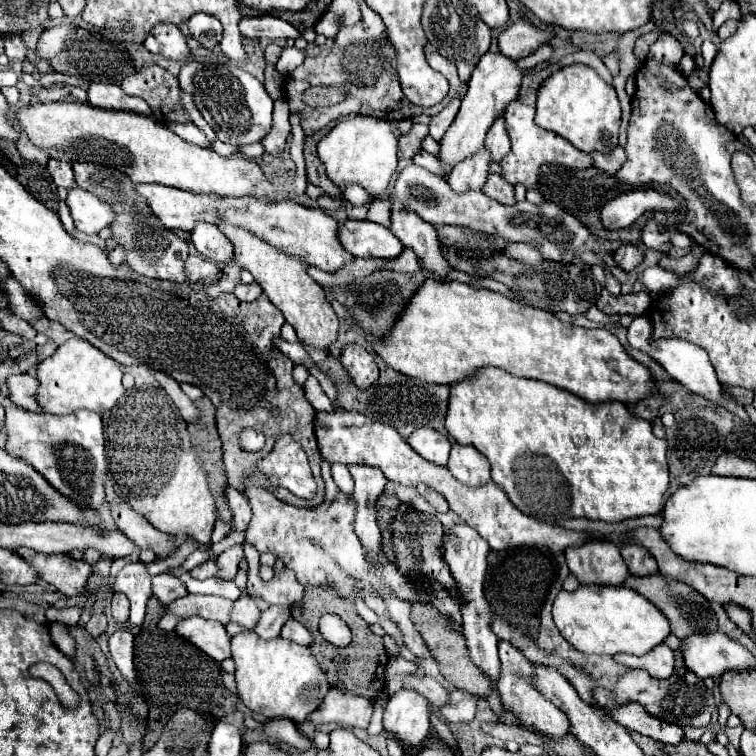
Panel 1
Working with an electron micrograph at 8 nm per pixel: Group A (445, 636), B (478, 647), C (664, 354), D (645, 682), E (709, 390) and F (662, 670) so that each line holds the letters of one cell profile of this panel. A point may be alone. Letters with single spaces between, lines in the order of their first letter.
A
B
C E
D
F

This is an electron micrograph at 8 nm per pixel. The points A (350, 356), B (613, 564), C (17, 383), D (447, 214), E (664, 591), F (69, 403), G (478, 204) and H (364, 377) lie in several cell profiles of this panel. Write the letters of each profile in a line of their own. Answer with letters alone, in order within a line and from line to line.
A H
B
C
D G
E
F

